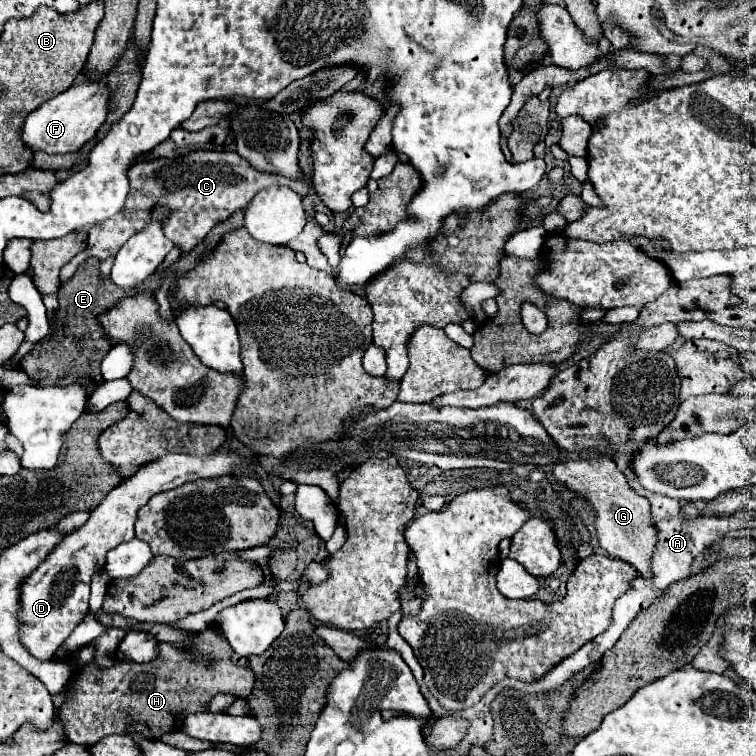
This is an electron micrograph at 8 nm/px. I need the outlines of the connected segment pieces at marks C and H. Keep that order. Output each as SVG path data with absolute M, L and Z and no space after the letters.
M301 129L301 169L305 173L305 183L291 181L283 175L269 175L255 171L247 165L245 159L241 159L235 151L209 151L209 149L199 149L191 151L183 157L167 159L167 157L157 157L157 159L141 159L129 169L129 181L131 181L131 191L127 197L127 203L119 215L113 219L95 225L89 231L87 239L87 249L79 255L75 255L67 265L61 267L61 283L73 277L81 261L95 257L99 261L105 261L107 257L117 255L119 247L133 237L133 233L143 231L151 223L151 207L163 205L167 207L167 215L163 219L163 233L169 237L181 253L189 253L195 245L199 245L205 235L217 225L227 221L235 211L245 209L247 203L257 195L259 191L271 187L271 185L287 185L295 189L299 195L309 195L311 191L311 155L307 143L313 139L311 131Z
M211 625L201 633L189 633L185 649L161 641L153 663L115 661L105 669L97 665L81 669L71 679L71 693L59 709L67 741L95 745L105 735L131 735L133 731L139 731L145 739L159 739L163 733L179 729L189 713L205 711L203 705L217 693L247 697L253 689L253 673L233 665L231 655L229 641Z

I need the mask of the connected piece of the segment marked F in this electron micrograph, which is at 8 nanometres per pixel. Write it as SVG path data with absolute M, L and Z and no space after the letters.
M77 81L67 91L45 101L25 117L21 125L21 141L29 151L45 151L51 155L65 155L83 149L105 123L109 91L103 81Z

